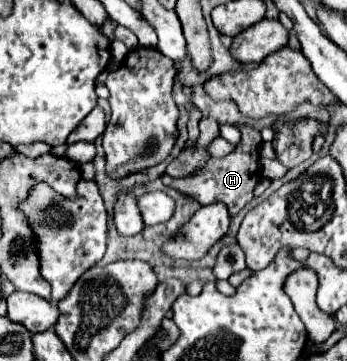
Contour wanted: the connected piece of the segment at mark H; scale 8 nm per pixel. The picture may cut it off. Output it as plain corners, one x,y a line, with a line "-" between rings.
240,127
242,141
236,145
236,151
226,155
224,159
210,159
204,171
190,175
186,179
174,179
168,175
162,175
162,181
166,187
172,187
188,197
194,197
200,205
212,205
212,203
224,203
228,207
230,217
234,217
248,201
254,197
254,187
262,179
260,173
260,145
262,137
252,127

